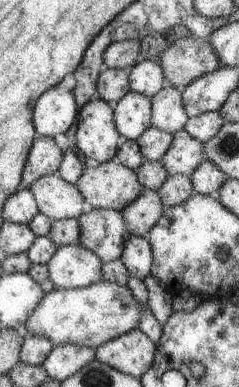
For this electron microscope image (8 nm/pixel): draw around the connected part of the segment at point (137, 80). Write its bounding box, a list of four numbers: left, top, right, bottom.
[128,60,167,98]

